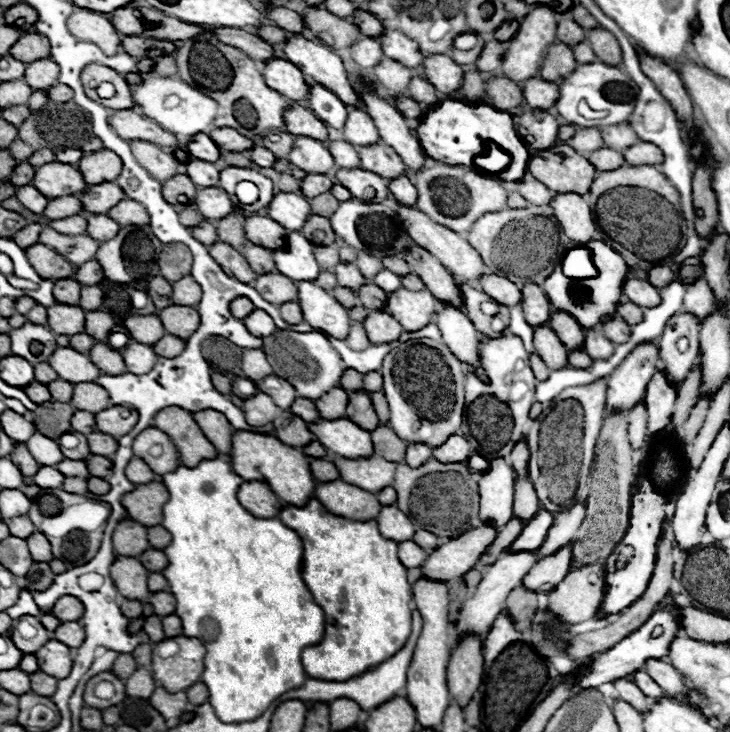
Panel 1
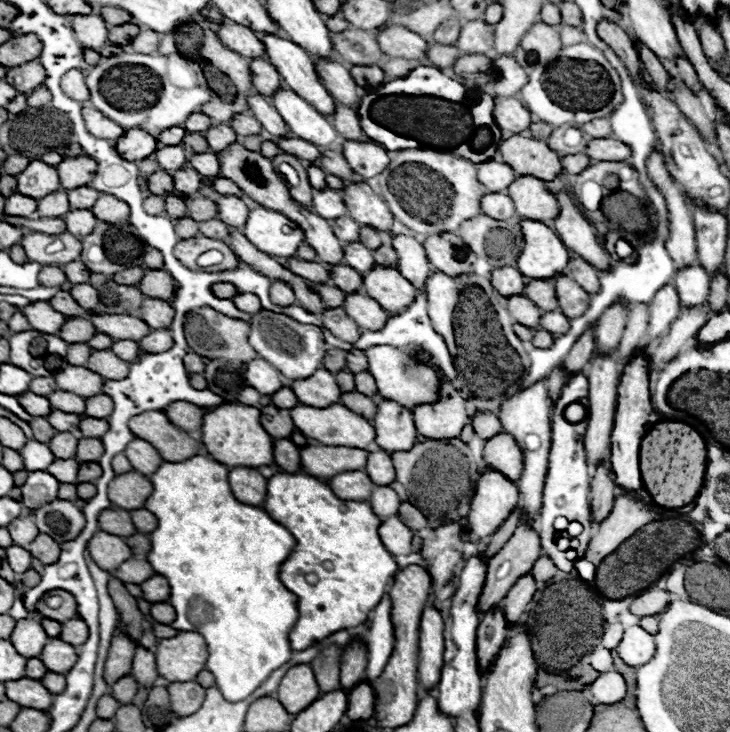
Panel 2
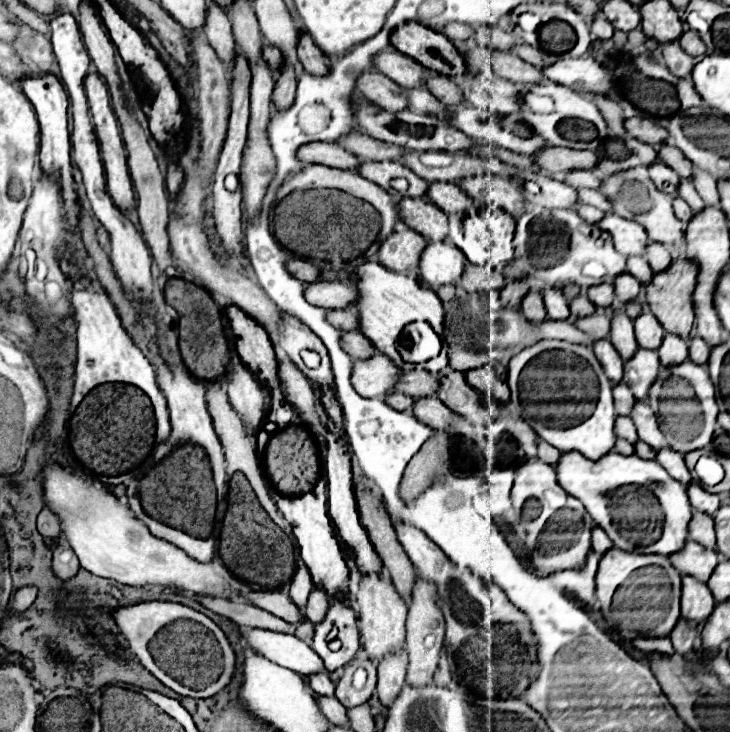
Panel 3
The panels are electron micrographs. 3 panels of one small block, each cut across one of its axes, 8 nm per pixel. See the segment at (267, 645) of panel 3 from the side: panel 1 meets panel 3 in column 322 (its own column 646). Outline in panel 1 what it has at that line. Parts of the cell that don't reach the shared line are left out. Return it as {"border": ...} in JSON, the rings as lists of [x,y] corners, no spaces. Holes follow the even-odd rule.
{"border":[[[652,660],[648,662],[648,668],[644,668],[650,678],[670,696],[674,696],[676,700],[686,700],[688,698],[688,690],[686,690],[686,682],[680,676],[680,672],[668,664],[666,660]]]}

